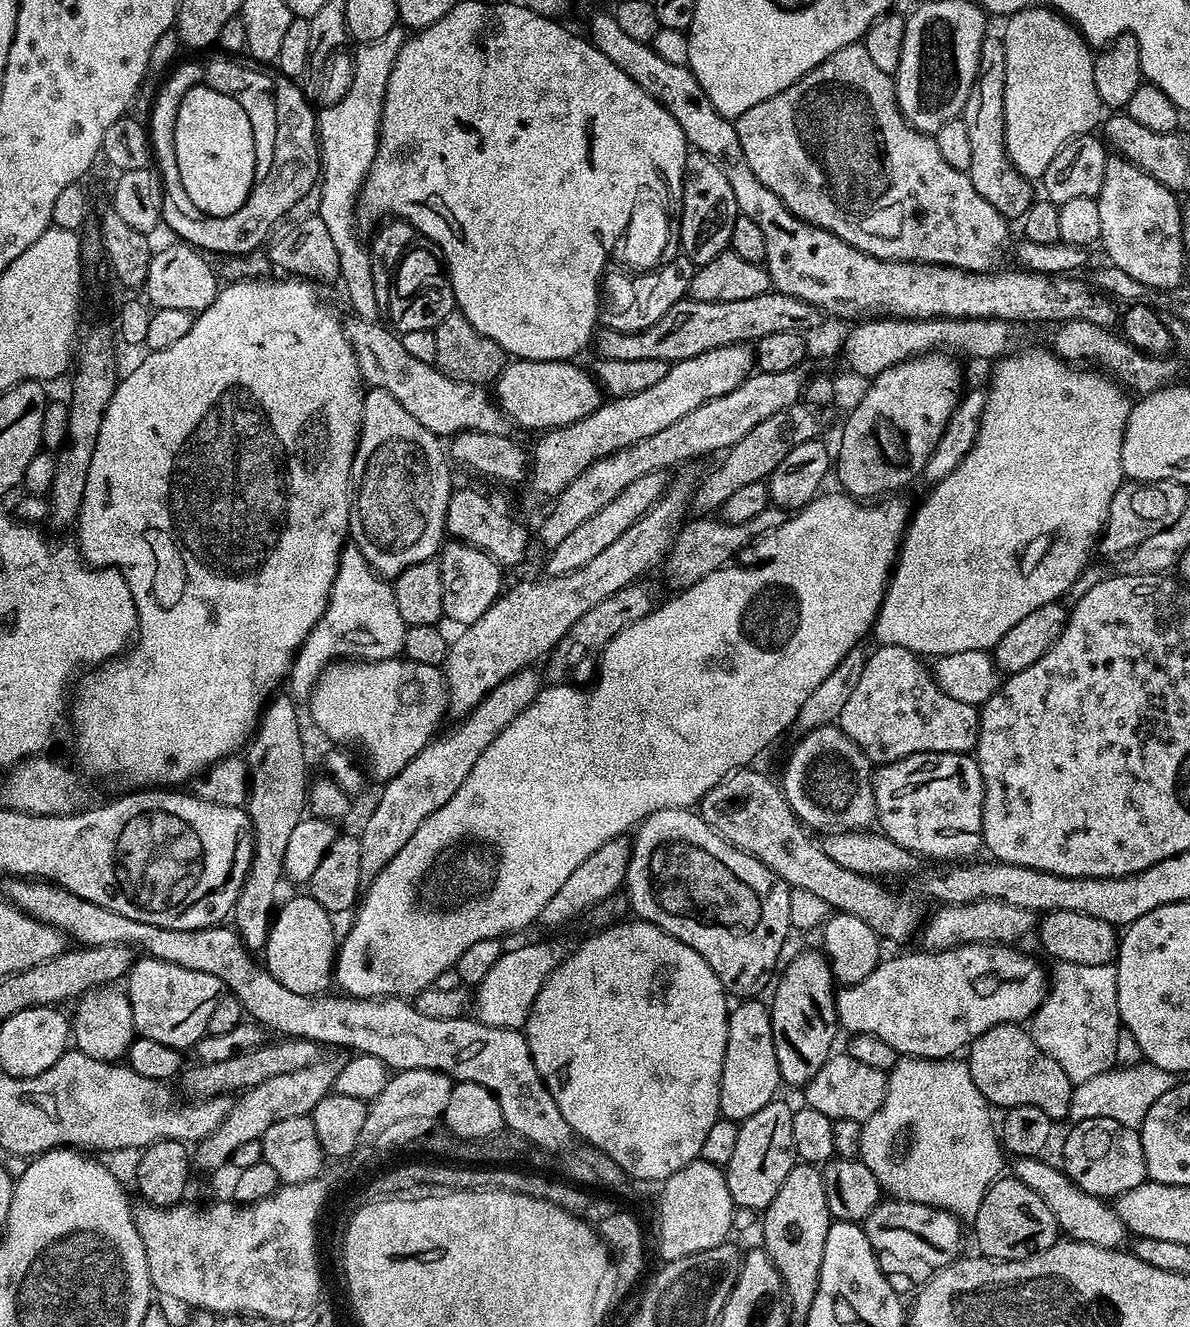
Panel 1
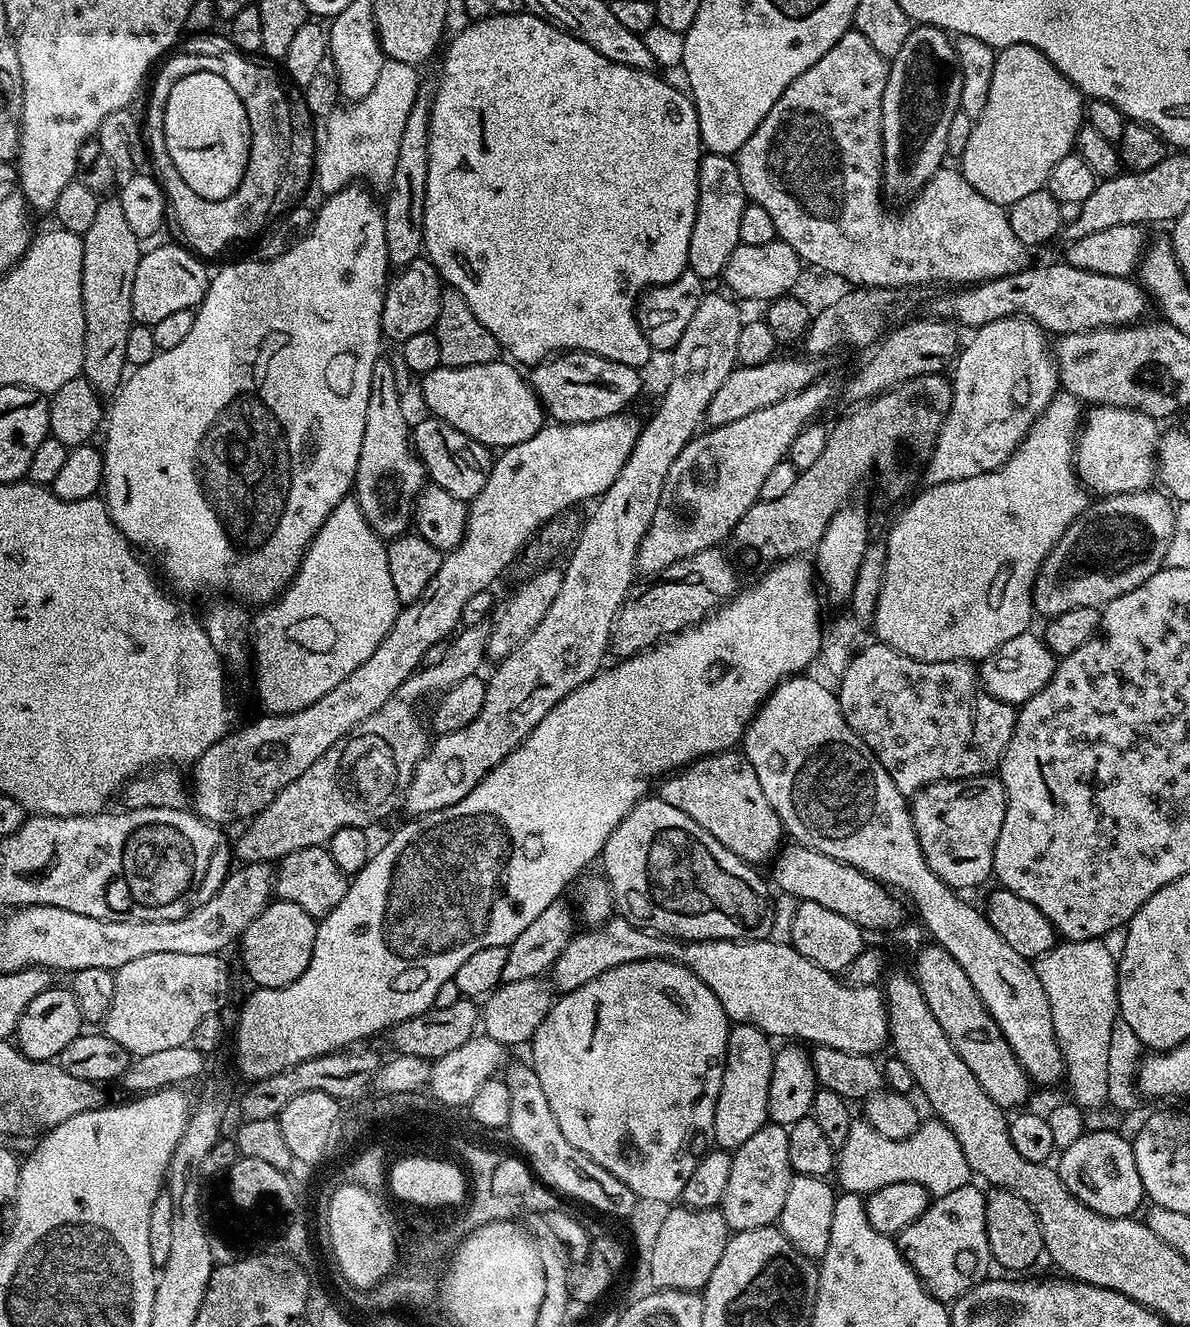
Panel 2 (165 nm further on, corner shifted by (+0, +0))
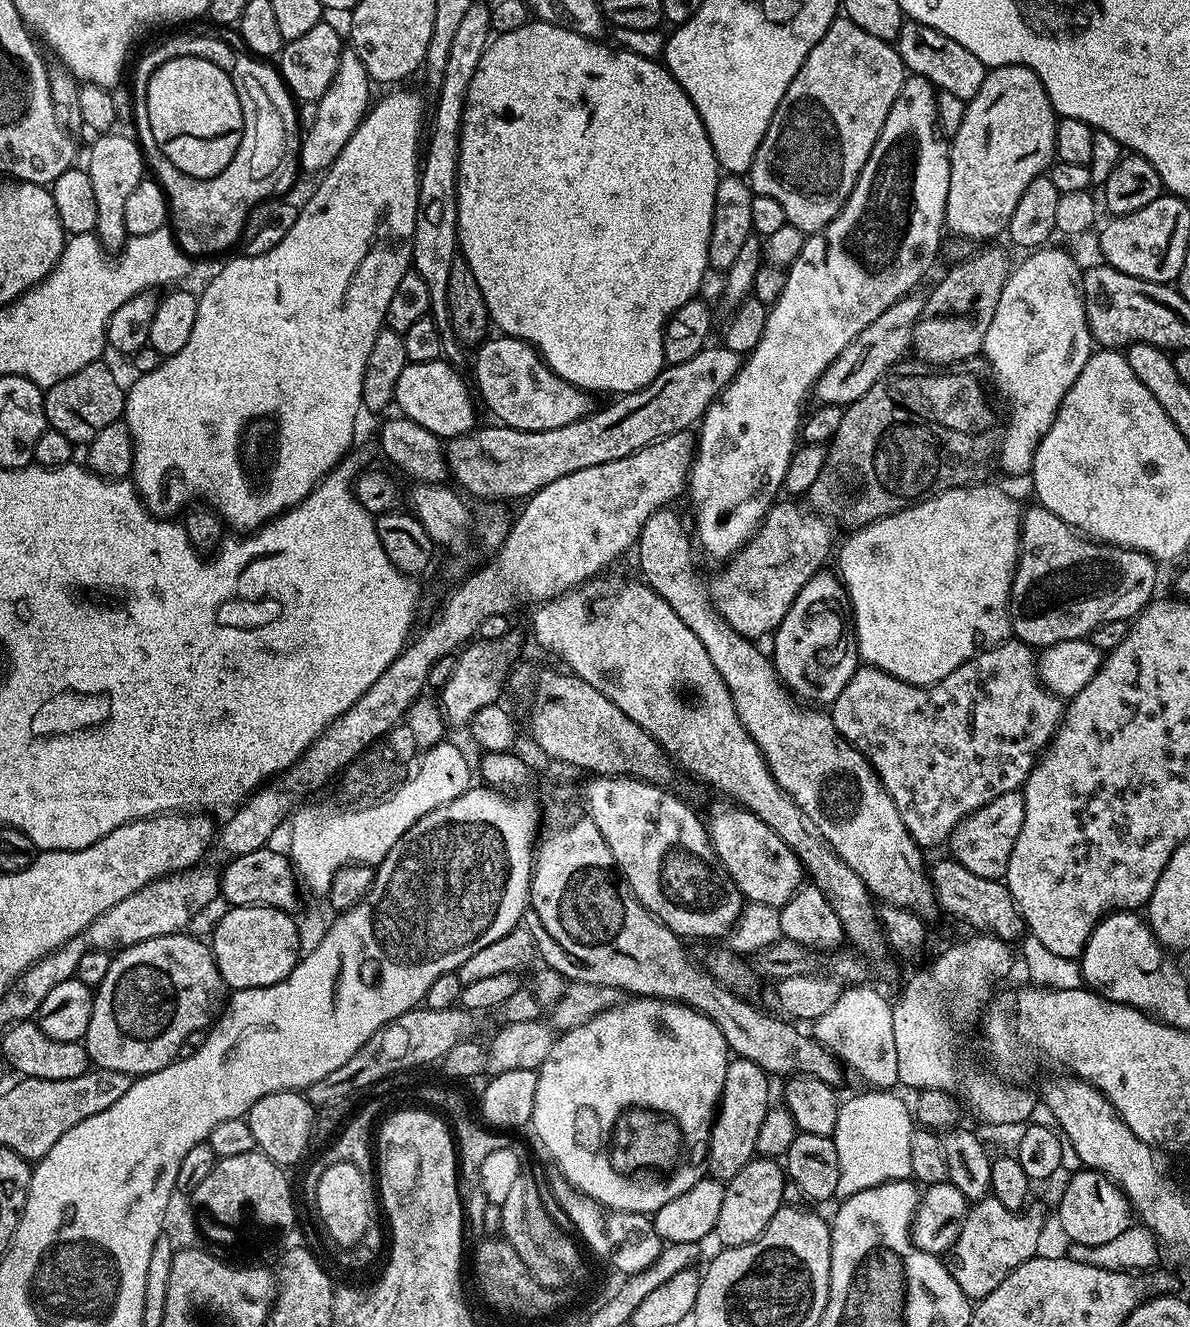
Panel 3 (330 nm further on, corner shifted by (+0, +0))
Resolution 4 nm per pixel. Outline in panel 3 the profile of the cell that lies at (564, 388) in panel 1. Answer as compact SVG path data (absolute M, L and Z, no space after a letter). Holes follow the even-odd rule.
M443 358L421 364L408 363L402 370L396 387L394 404L395 407L400 407L399 415L413 420L418 426L425 427L439 438L461 436L473 431L478 424L478 404L474 396L472 401L472 396L468 393L468 384L460 376L463 375Z

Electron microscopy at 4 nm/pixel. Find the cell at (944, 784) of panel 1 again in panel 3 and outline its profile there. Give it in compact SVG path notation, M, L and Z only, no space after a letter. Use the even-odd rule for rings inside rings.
M1023 791L1007 792L986 802L986 806L971 812L948 837L946 844L952 847L951 859L970 870L970 874L978 874L978 878L1000 880L1010 866L1010 850L1014 850L1014 842L1018 842L1023 817Z

